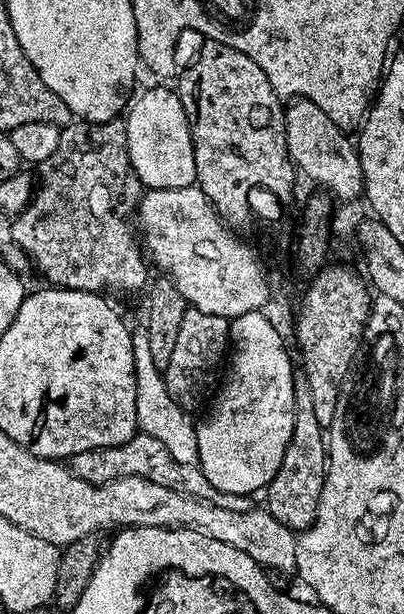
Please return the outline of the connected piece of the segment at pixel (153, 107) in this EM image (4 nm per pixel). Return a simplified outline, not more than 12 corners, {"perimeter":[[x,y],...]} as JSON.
{"perimeter":[[146,89],[124,120],[146,189],[195,184],[177,92]]}

